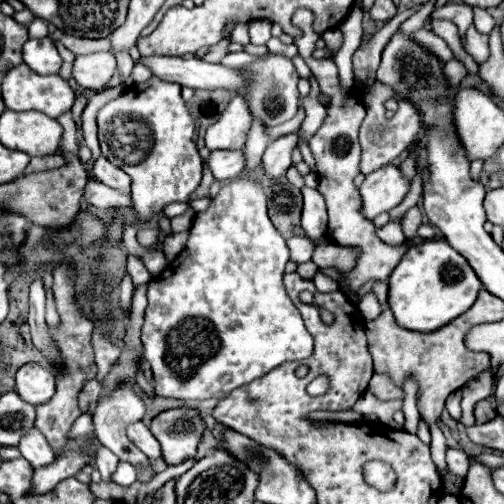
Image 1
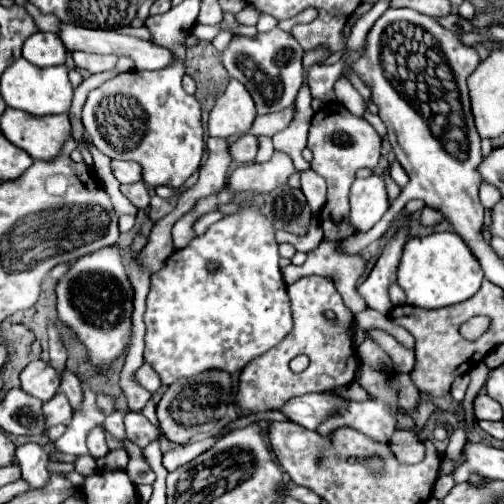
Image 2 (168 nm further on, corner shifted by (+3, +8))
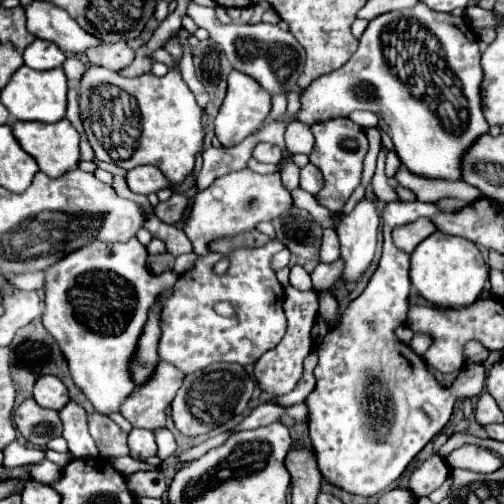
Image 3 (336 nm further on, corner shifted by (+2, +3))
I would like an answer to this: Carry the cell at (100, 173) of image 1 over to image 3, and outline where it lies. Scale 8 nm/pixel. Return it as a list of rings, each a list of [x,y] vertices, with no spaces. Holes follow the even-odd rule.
[[[142,165],[142,167],[130,169],[126,175],[126,181],[130,191],[142,193],[142,195],[150,195],[150,193],[156,193],[158,189],[168,187],[166,177],[154,165]]]

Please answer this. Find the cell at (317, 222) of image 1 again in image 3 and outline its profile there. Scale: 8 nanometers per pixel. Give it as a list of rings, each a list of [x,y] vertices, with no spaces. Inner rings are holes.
[[[312,163],[300,169],[300,187],[312,195],[316,195],[318,189],[322,189],[322,173]]]

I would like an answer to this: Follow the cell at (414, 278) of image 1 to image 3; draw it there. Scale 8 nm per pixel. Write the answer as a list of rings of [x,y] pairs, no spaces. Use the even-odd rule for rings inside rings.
[[[436,231],[410,255],[410,281],[418,295],[436,307],[466,307],[482,293],[488,281],[488,265],[472,241]]]

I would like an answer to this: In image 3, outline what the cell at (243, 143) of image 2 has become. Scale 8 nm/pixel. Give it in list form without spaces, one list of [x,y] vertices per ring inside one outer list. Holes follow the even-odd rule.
[[[258,143],[252,151],[252,157],[260,163],[278,163],[280,161],[280,149],[270,143]]]

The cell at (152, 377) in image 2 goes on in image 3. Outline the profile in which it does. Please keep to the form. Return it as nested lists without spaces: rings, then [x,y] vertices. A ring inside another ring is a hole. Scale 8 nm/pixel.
[[[160,361],[150,375],[150,379],[142,385],[134,387],[134,393],[122,403],[122,417],[132,423],[132,427],[158,429],[166,425],[164,409],[172,403],[174,393],[182,385],[184,373]]]

